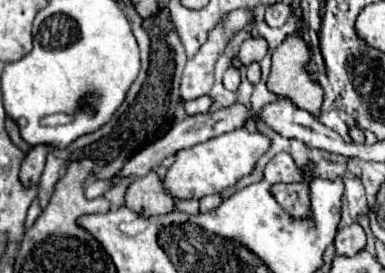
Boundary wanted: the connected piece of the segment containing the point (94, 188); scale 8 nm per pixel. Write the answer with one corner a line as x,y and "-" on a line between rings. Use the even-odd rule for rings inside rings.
93,181
93,183
89,183
89,185
87,185
85,195
87,195
89,199
99,197
99,195
105,195
105,191
109,189
109,185
111,185
111,181

